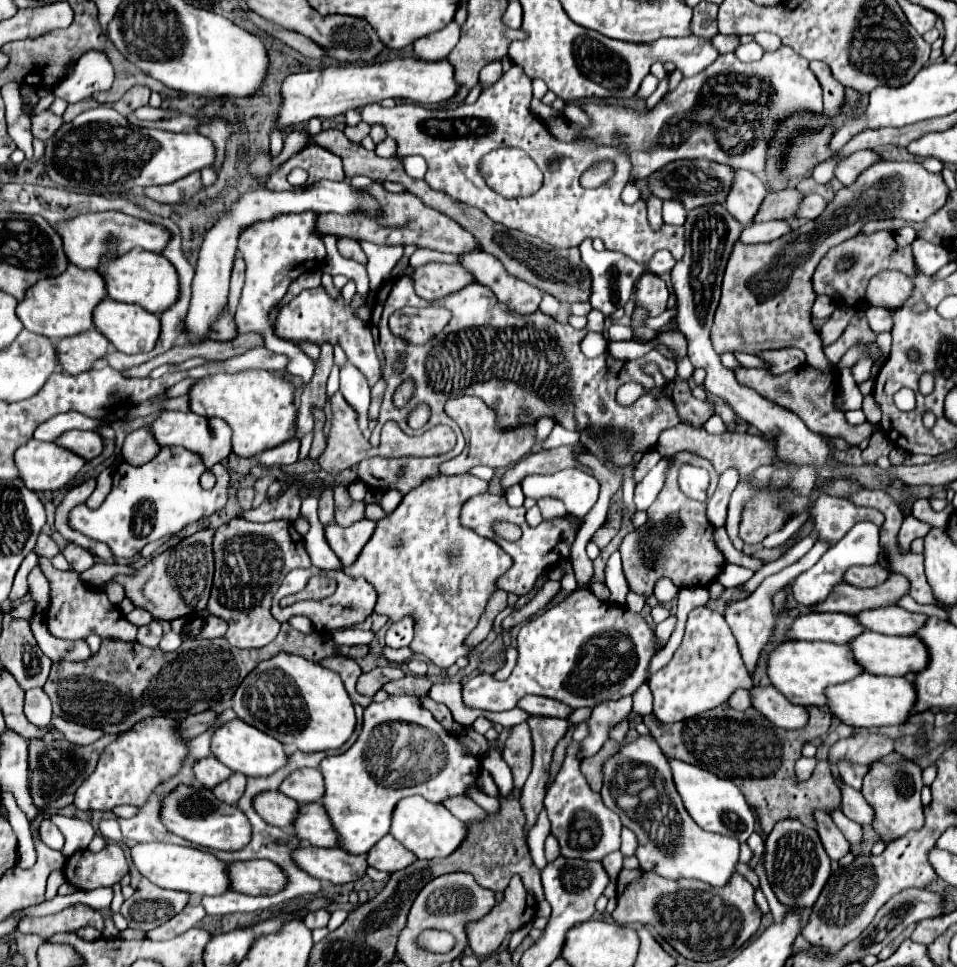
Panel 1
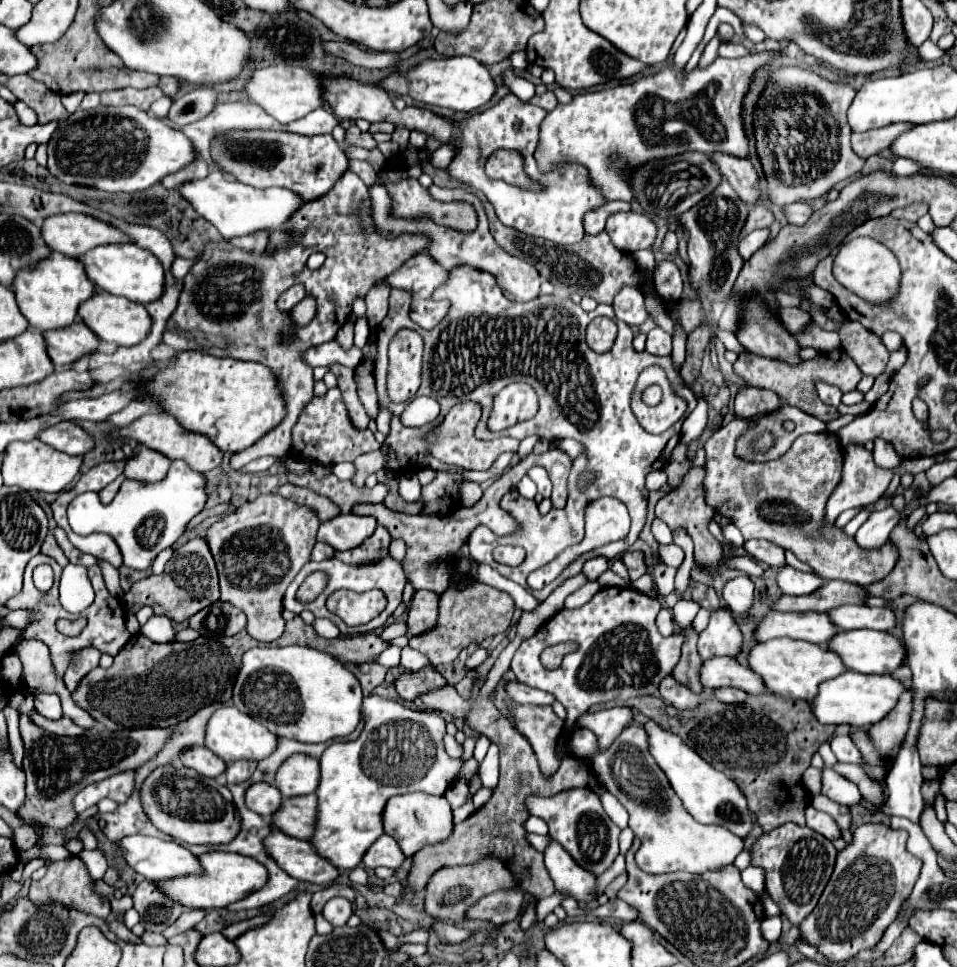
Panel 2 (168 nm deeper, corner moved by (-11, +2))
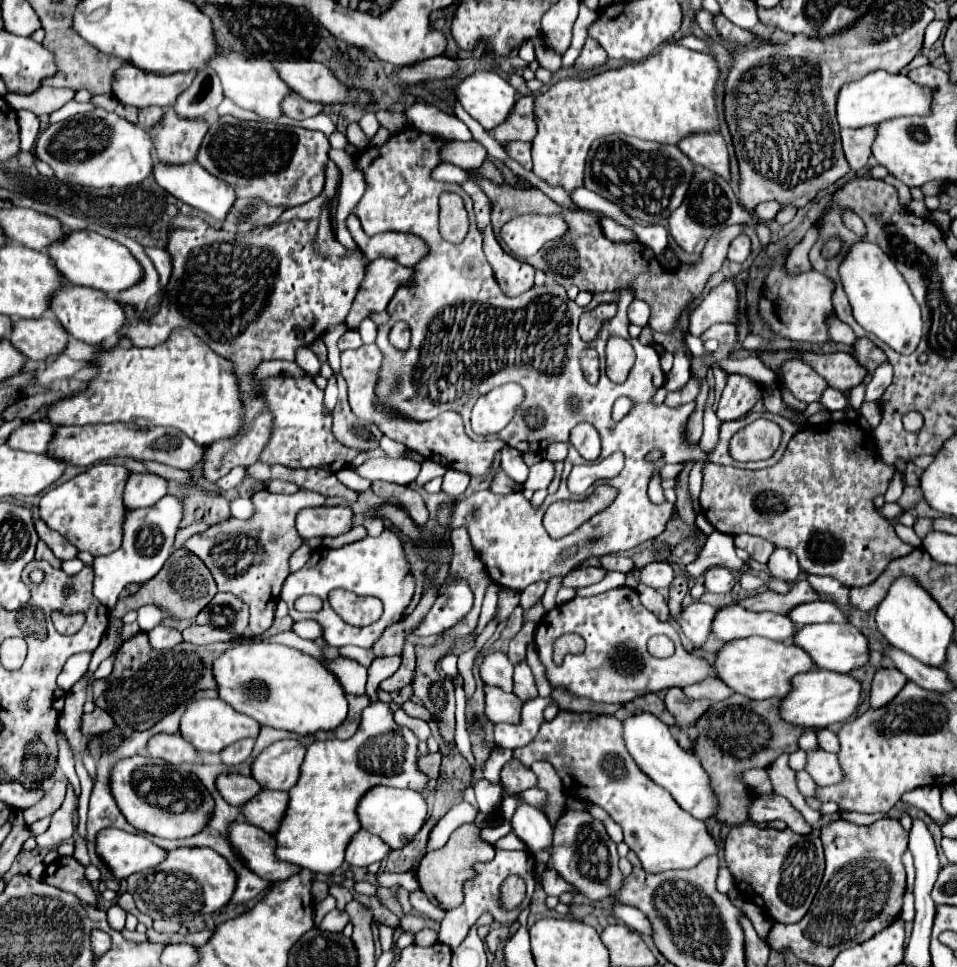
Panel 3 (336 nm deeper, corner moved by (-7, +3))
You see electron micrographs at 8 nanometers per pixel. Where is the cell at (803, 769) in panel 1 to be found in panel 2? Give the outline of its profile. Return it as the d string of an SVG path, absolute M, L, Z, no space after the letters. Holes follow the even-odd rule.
M809 767L805 773L803 773L803 787L815 795L821 791L821 773L823 769L815 769L815 767Z

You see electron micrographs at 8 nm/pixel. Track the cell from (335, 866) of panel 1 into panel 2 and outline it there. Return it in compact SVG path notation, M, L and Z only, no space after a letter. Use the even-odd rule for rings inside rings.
M275 831L269 835L269 839L265 839L265 847L277 865L281 865L299 881L323 885L339 877L339 869L321 857L309 841L301 841L285 835L283 831Z

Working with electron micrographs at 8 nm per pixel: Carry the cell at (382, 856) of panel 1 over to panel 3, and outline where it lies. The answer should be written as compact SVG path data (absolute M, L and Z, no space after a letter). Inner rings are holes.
M359 830L349 840L349 846L345 850L345 862L349 866L369 866L373 862L381 862L389 854L389 846L381 842L375 834L369 834L365 830Z

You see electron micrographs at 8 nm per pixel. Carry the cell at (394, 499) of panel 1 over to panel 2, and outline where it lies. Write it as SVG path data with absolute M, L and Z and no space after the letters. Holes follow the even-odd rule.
M413 471L409 475L401 477L401 481L399 481L399 495L401 495L401 499L405 499L409 503L419 499L421 483L419 483L419 479L417 479L417 475Z

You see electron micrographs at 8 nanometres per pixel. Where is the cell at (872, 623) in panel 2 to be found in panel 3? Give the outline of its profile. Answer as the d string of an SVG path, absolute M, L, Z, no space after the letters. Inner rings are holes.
M805 602L795 606L787 616L795 626L805 626L815 622L847 622L843 612L831 602Z

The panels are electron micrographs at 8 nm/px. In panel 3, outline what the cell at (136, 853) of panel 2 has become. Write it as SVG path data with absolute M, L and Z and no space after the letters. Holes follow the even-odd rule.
M103 828L95 836L95 850L115 878L127 878L137 870L157 866L165 850L141 834L129 834L117 828Z

